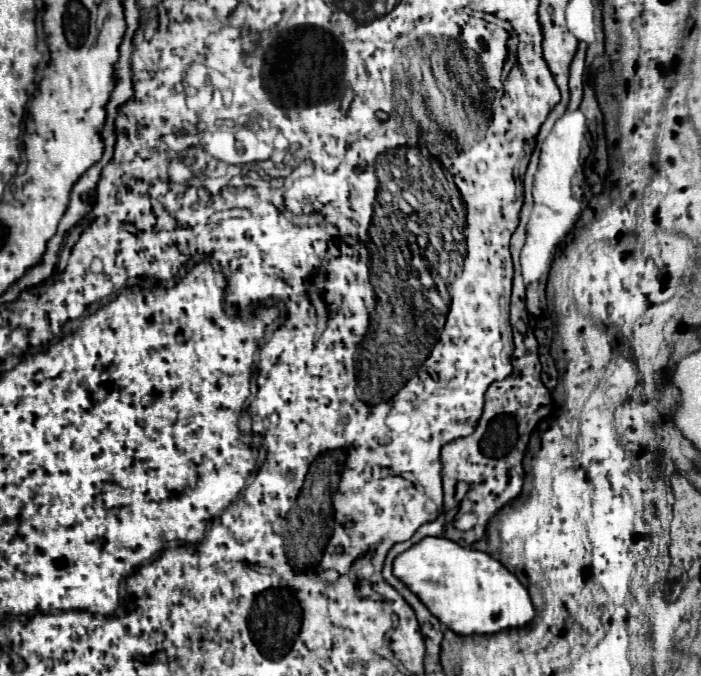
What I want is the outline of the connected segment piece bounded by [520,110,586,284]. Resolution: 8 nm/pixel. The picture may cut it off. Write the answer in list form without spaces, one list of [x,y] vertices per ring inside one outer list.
[[[574,110],[574,112],[566,112],[554,124],[550,136],[542,144],[540,164],[534,178],[534,210],[526,226],[526,246],[522,248],[520,254],[520,262],[530,262],[524,264],[526,284],[540,280],[542,274],[550,270],[556,246],[564,240],[564,236],[570,232],[570,228],[580,216],[580,202],[572,196],[570,182],[580,166],[578,160],[580,160],[580,144],[584,140],[584,134],[586,134],[586,116],[580,110]]]

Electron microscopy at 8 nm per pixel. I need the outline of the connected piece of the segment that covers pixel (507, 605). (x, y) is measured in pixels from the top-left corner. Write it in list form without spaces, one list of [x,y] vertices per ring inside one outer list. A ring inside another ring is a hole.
[[[424,538],[406,552],[402,552],[394,560],[394,576],[404,580],[416,596],[424,602],[424,606],[452,632],[460,636],[470,634],[496,634],[506,628],[522,628],[534,618],[534,606],[528,596],[528,590],[518,582],[514,574],[510,574],[498,560],[488,556],[486,552],[468,550],[458,546],[452,540],[446,538]]]

